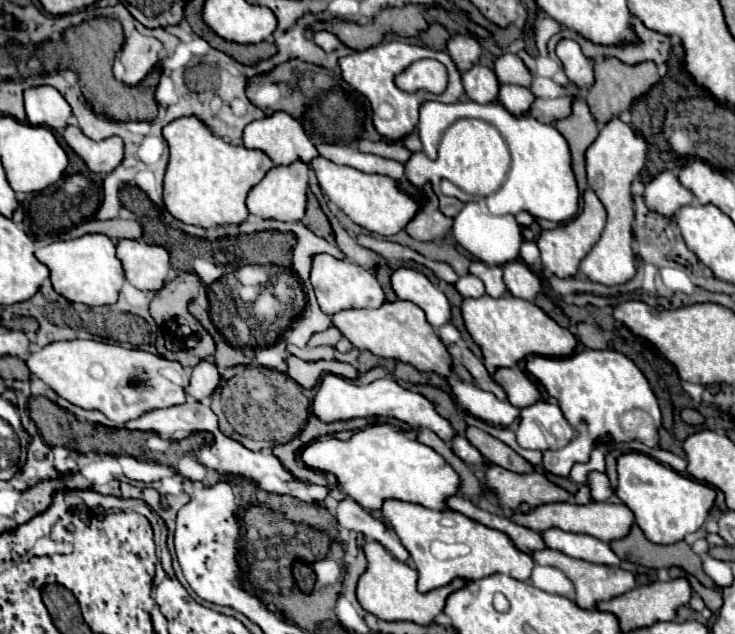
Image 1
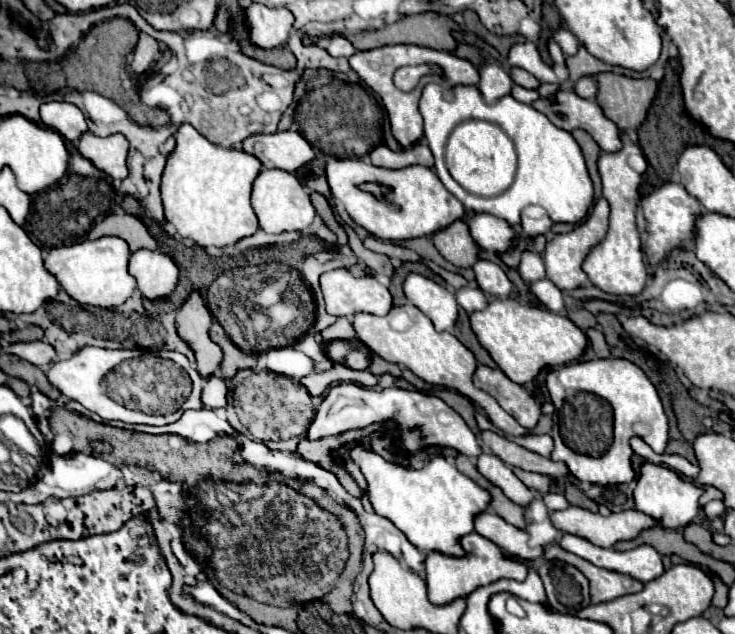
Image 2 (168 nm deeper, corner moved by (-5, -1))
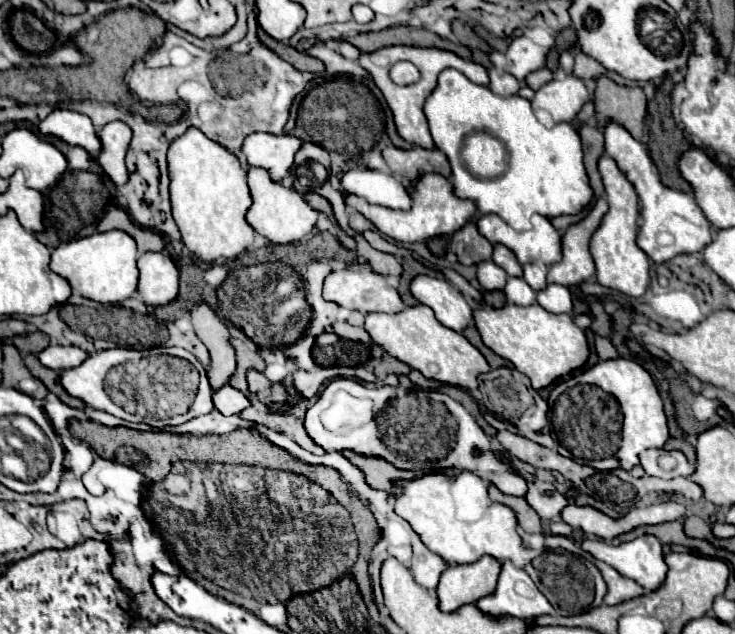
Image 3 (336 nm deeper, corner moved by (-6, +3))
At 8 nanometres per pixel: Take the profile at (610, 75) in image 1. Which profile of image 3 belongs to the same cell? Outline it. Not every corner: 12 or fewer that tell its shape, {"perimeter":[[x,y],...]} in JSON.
{"perimeter":[[597,78],[599,126],[615,120],[631,136],[645,134],[647,98],[639,86]]}

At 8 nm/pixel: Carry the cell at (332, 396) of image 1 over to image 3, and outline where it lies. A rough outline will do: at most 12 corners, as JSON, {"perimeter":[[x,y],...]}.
{"perimeter":[[335,378],[307,410],[325,450],[455,466],[525,496],[441,392]]}

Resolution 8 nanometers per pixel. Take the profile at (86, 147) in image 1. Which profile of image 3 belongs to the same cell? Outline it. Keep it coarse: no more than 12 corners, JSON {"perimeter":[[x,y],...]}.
{"perimeter":[[123,122],[103,126],[97,162],[115,184],[129,178],[125,154],[131,142]]}

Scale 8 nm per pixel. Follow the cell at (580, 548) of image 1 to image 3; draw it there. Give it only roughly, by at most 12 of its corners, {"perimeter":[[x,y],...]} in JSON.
{"perimeter":[[655,536],[611,546],[585,538],[581,548],[647,592],[665,580]]}

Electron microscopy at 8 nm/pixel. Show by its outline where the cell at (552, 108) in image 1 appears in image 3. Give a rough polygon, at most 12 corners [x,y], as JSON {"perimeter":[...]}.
{"perimeter":[[603,126],[605,154],[633,182],[637,246],[655,264],[711,242],[687,192],[663,186],[643,144]]}

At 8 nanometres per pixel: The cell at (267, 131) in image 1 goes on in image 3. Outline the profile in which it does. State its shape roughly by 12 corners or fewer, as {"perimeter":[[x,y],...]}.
{"perimeter":[[249,134],[249,166],[281,182],[301,140],[293,134]]}

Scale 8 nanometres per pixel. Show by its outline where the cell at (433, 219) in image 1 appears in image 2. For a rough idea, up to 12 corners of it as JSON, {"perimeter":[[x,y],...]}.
{"perimeter":[[456,220],[436,232],[438,252],[458,268],[478,260],[468,224]]}

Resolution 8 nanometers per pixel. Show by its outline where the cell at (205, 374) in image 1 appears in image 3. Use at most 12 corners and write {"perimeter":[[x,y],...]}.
{"perimeter":[[225,384],[215,390],[213,404],[221,414],[239,414],[251,402]]}

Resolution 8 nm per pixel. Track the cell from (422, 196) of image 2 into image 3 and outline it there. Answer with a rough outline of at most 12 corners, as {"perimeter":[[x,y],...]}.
{"perimeter":[[427,172],[407,186],[411,210],[343,194],[397,242],[453,234],[477,210],[447,178]]}

